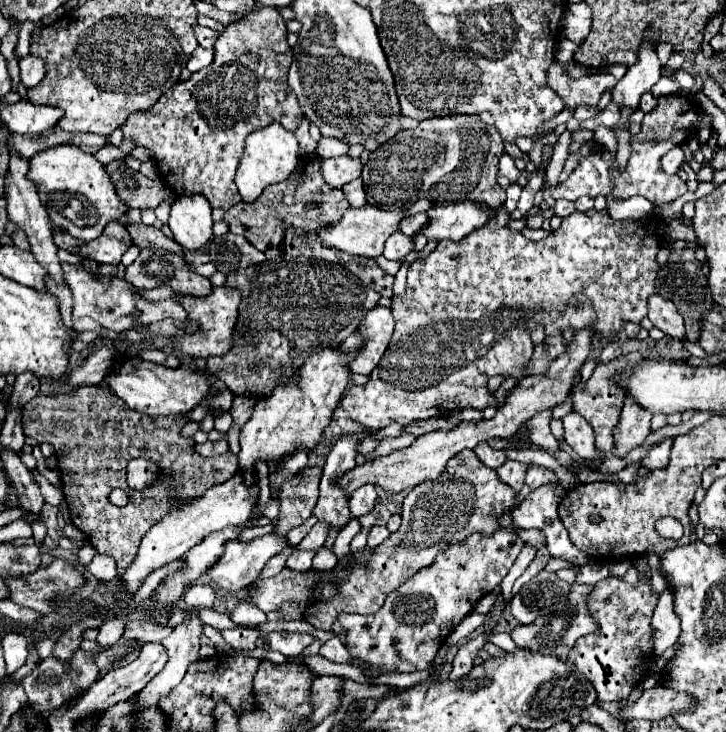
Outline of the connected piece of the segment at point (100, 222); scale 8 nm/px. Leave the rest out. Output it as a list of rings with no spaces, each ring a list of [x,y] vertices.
[[[58,145],[34,155],[30,159],[28,179],[38,187],[46,187],[46,209],[50,219],[62,225],[72,237],[86,243],[102,235],[110,221],[116,221],[128,211],[128,207],[118,199],[104,165],[94,155],[88,155],[74,145]]]

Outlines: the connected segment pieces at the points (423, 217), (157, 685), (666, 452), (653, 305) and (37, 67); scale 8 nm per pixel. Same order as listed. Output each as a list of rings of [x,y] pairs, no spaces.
[[[416,213],[416,215],[406,217],[406,219],[402,221],[400,233],[412,237],[412,235],[416,235],[422,227],[426,227],[426,223],[428,223],[428,213]]]
[[[194,613],[192,617],[176,625],[174,631],[162,641],[162,645],[168,649],[170,659],[166,667],[140,691],[136,701],[138,709],[156,705],[162,695],[166,695],[172,687],[176,687],[176,683],[182,681],[188,665],[198,661],[202,625],[202,619]]]
[[[672,439],[654,445],[648,451],[648,457],[642,461],[642,467],[648,467],[648,469],[662,469],[662,467],[666,467],[668,457],[670,457],[670,447],[672,447]]]
[[[652,295],[648,299],[648,319],[652,321],[654,327],[658,327],[660,331],[664,331],[666,335],[680,339],[684,343],[684,347],[694,355],[694,357],[706,357],[704,349],[698,343],[690,343],[686,339],[686,329],[684,329],[684,319],[682,315],[676,311],[674,303],[670,303],[670,299],[664,299],[660,295]]]
[[[34,55],[20,57],[18,65],[20,65],[20,83],[24,87],[30,89],[42,81],[46,69],[44,69],[44,61],[40,57],[34,57]]]

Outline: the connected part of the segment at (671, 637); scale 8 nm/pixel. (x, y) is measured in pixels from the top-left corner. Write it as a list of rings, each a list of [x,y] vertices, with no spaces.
[[[664,589],[658,601],[658,607],[652,617],[652,625],[656,629],[654,633],[654,649],[656,655],[662,655],[668,647],[672,647],[678,641],[680,635],[680,619],[674,611],[674,591]]]

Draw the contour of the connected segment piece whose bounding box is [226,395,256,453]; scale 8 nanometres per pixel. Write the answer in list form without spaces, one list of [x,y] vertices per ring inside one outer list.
[[[248,395],[234,397],[234,401],[232,401],[232,409],[230,409],[230,413],[232,413],[234,423],[232,423],[232,427],[230,427],[228,435],[226,435],[232,453],[238,453],[238,449],[240,449],[240,445],[238,445],[238,435],[240,435],[242,425],[250,419],[254,407],[256,407],[256,399],[250,399]]]

